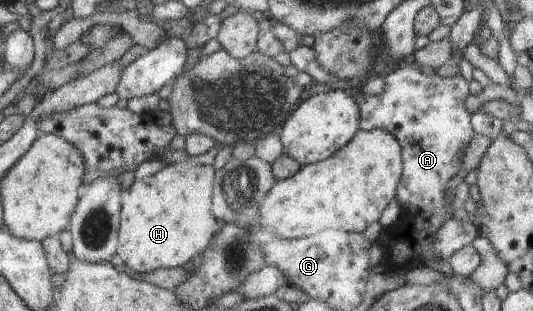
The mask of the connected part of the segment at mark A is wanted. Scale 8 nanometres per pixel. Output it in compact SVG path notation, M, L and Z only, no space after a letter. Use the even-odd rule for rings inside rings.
M417 65L399 66L395 72L384 77L385 88L377 95L368 95L354 90L352 97L360 107L360 130L370 131L381 129L392 134L402 146L402 173L396 190L396 198L402 203L401 216L393 226L383 228L386 242L383 249L387 251L387 268L403 270L424 266L426 260L440 261L433 252L432 244L440 226L453 218L456 201L447 205L443 196L445 186L459 171L462 163L458 160L460 150L465 150L467 144L476 136L472 129L472 114L465 108L465 99L470 94L470 86L461 74L455 72L454 77L441 77L437 73L425 75Z

